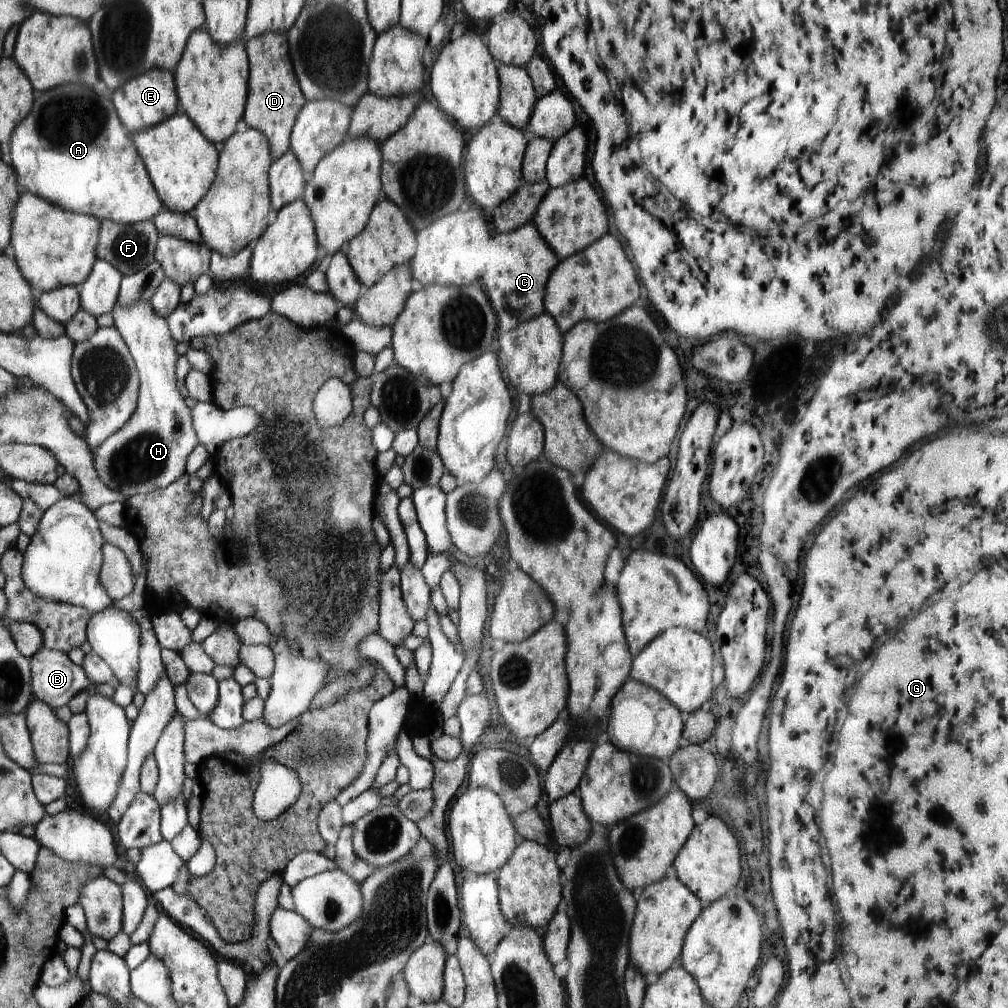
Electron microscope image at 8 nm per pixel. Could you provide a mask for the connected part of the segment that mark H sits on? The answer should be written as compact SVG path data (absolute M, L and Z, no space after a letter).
M136 302L130 308L114 304L114 327L124 340L140 378L137 408L121 430L96 446L91 454L98 476L110 490L118 490L130 499L140 492L166 488L186 472L188 454L199 441L192 426L190 408L176 386L179 356L176 342L162 316L158 316L150 302Z

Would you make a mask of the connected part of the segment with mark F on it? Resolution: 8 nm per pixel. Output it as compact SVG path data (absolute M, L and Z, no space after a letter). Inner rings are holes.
M102 220L96 257L116 266L123 276L135 274L155 261L158 234L151 220L136 224Z

